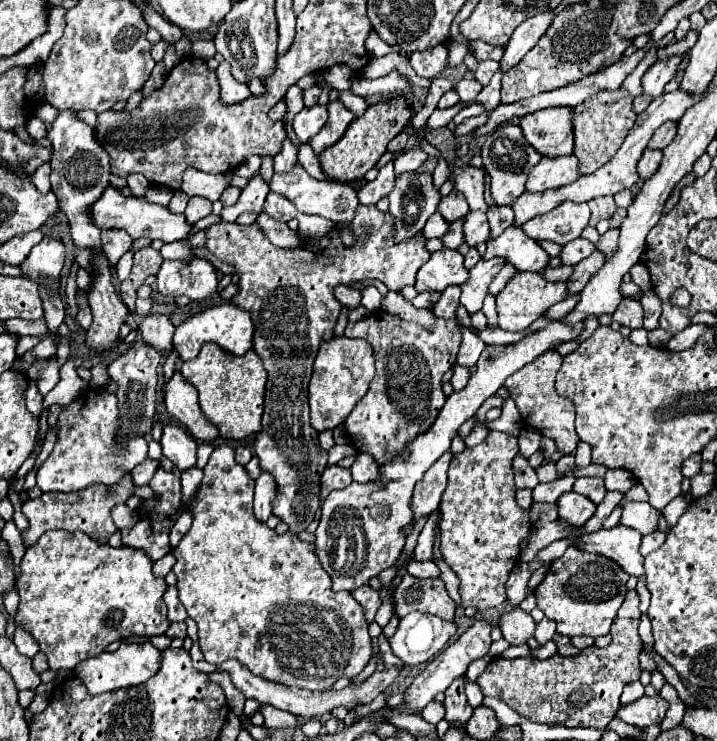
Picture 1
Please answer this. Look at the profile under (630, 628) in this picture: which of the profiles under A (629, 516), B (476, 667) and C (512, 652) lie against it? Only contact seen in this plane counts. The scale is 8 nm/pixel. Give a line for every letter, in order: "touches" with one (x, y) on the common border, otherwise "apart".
A: apart
B: touches (483, 671)
C: touches (517, 656)

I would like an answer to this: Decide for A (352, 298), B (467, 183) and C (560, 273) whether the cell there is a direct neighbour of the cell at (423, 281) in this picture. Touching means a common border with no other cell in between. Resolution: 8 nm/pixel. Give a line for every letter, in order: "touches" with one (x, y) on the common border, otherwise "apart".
A: apart
B: apart
C: apart

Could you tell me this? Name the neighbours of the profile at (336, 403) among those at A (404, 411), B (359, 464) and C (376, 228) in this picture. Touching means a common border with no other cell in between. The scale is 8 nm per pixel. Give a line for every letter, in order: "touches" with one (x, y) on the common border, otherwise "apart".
A: touches (374, 369)
B: apart
C: touches (308, 384)

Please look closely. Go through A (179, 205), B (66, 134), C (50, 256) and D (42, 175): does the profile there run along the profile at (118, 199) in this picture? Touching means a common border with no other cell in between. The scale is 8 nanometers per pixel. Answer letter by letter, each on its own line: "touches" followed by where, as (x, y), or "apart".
A: touches (173, 212)
B: touches (91, 205)
C: apart
D: apart

